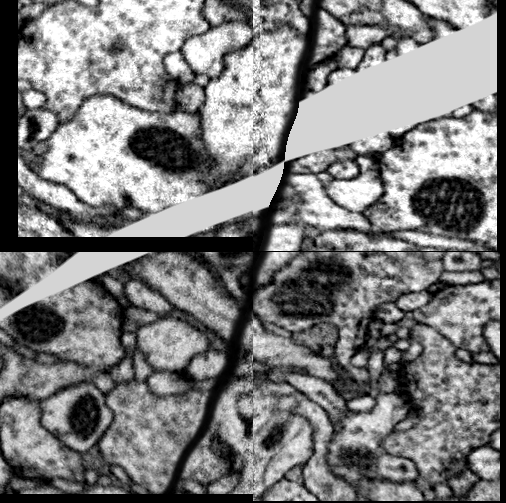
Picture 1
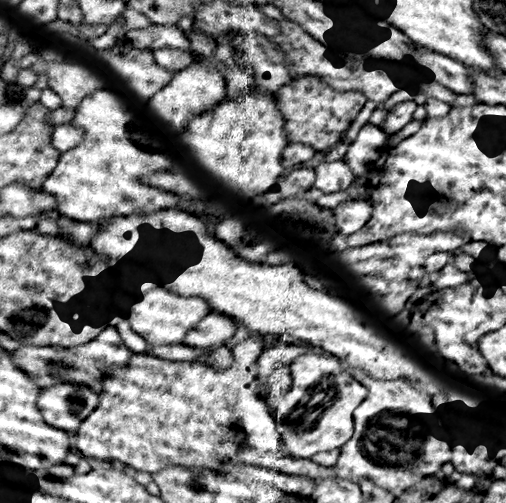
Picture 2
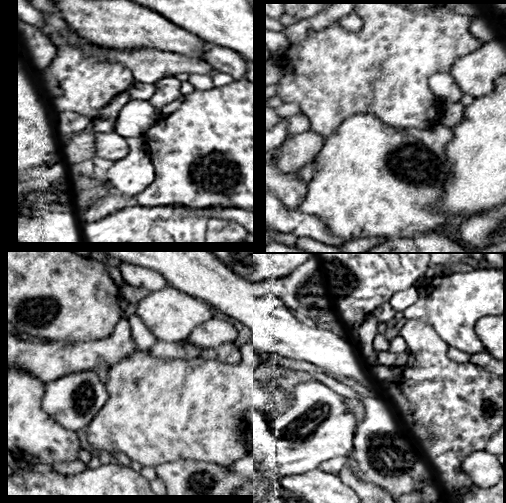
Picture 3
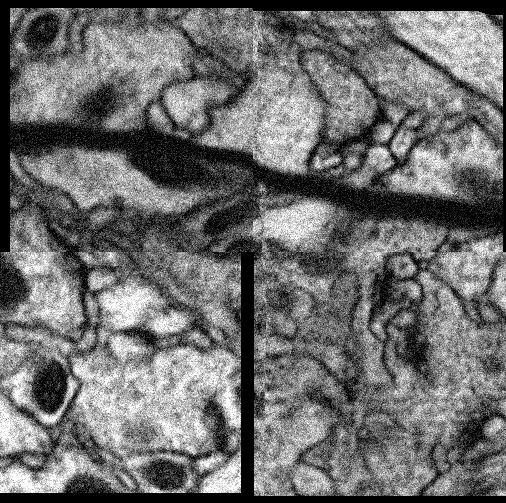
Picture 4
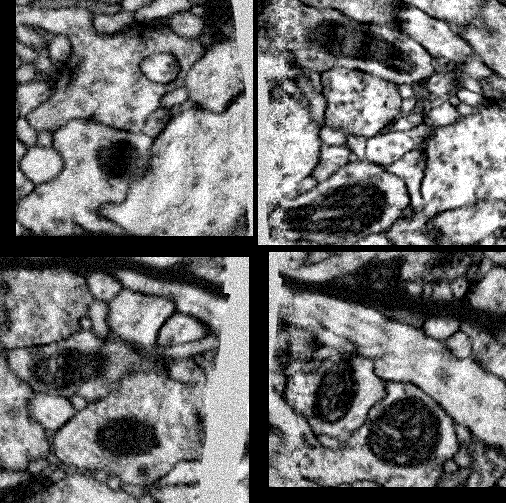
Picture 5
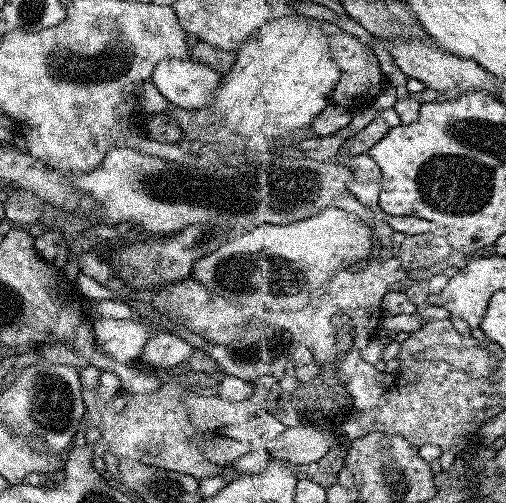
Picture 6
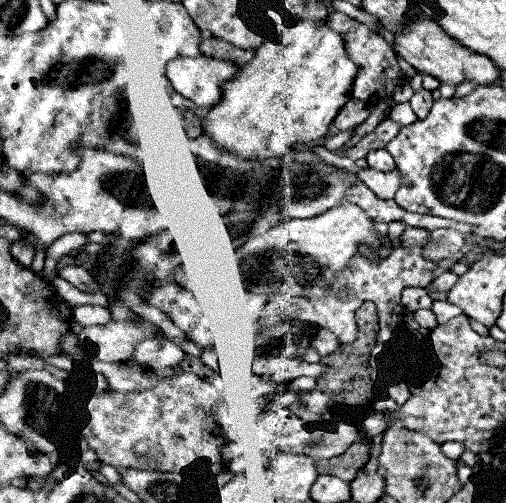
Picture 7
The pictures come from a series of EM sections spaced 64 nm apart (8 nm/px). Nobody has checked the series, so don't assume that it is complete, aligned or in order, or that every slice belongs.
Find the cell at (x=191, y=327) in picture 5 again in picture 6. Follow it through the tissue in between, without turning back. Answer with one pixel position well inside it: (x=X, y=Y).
(x=164, y=351)

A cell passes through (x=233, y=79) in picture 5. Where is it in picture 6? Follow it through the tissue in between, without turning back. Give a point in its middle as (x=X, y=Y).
(x=187, y=83)

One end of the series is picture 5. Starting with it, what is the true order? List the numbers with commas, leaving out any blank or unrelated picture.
5, 2, 3, 1, 4, 7, 6

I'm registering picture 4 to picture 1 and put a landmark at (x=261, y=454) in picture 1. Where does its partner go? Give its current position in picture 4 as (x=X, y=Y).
(x=276, y=430)

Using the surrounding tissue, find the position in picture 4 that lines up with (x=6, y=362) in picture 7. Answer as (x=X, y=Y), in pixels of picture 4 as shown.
(x=13, y=333)

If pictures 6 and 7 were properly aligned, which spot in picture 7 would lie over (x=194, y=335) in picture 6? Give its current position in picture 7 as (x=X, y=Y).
(x=181, y=338)

